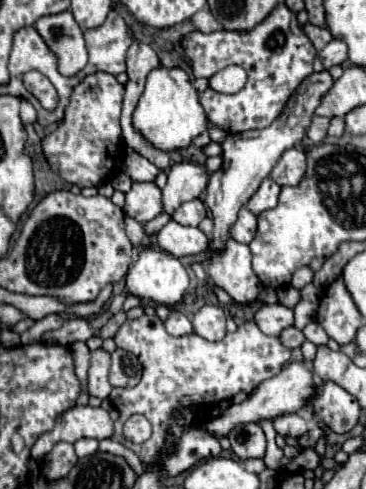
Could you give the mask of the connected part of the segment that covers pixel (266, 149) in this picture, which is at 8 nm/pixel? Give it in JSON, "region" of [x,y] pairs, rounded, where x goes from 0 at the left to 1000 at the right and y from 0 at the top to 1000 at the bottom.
{"region":[[[896,145],[847,153],[809,182],[798,219],[781,219],[770,227],[770,235],[743,247],[738,260],[727,260],[716,268],[705,264],[705,268],[667,268],[667,272],[623,276],[612,284],[612,292],[607,292],[612,333],[607,333],[601,350],[590,350],[574,362],[568,382],[563,382],[563,419],[585,436],[585,476],[579,476],[579,493],[574,493],[579,509],[607,509],[612,505],[612,493],[628,485],[623,472],[639,460],[656,423],[667,415],[678,415],[678,407],[699,395],[710,374],[738,358],[743,342],[765,329],[770,313],[781,305],[798,305],[803,297],[825,292],[825,284],[836,280],[836,268],[852,252],[863,219],[880,211],[880,198],[907,182],[907,170],[913,166],[907,166]]]}

